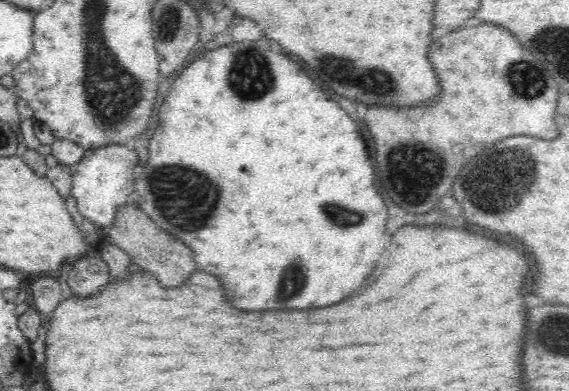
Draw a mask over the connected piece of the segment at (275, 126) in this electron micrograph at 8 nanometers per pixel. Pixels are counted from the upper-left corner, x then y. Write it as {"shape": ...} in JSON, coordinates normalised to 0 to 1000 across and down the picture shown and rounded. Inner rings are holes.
{"shape":[[[462,92],[450,105],[409,107],[359,130],[353,143],[325,166],[315,187],[279,281],[276,332],[260,361],[262,407],[244,432],[237,486],[225,504],[223,519],[243,527],[269,560],[274,578],[290,586],[339,637],[343,673],[350,675],[353,691],[388,711],[388,721],[395,726],[399,767],[424,793],[564,788],[582,783],[610,762],[617,747],[624,747],[656,696],[677,639],[673,609],[680,573],[680,527],[659,481],[656,419],[645,399],[645,368],[631,338],[631,322],[613,302],[613,292],[606,292],[606,281],[596,276],[592,261],[582,261],[582,251],[571,246],[557,210],[529,174],[529,159],[511,153],[487,113],[473,107]],[[339,445],[350,445],[353,455],[371,465],[332,465]]]}

